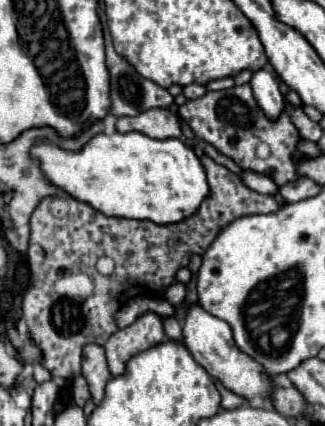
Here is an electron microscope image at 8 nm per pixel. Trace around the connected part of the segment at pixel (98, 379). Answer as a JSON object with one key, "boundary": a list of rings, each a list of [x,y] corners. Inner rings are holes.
{"boundary":[[[100,344],[84,346],[84,352],[82,352],[82,374],[88,380],[92,400],[96,404],[100,404],[100,398],[104,398],[104,386],[106,386],[108,378],[112,378],[110,370],[108,370],[108,364],[106,364],[104,348]]]}

